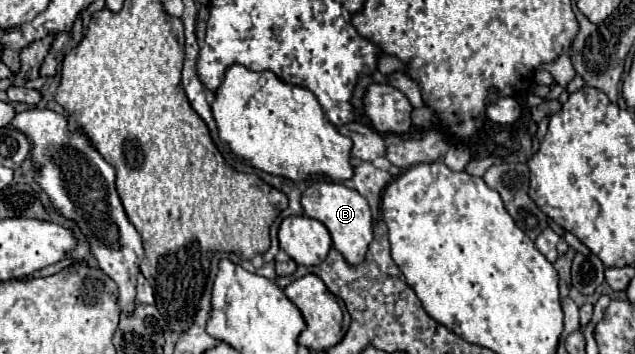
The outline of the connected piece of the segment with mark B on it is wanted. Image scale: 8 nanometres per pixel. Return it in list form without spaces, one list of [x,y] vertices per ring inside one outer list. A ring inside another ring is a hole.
[[[333,181],[313,183],[303,191],[301,207],[307,217],[321,221],[329,229],[333,247],[347,259],[347,263],[361,263],[363,261],[363,255],[367,253],[371,235],[373,235],[373,231],[371,231],[373,219],[371,219],[367,201],[355,189],[349,189],[343,183],[333,183]]]

